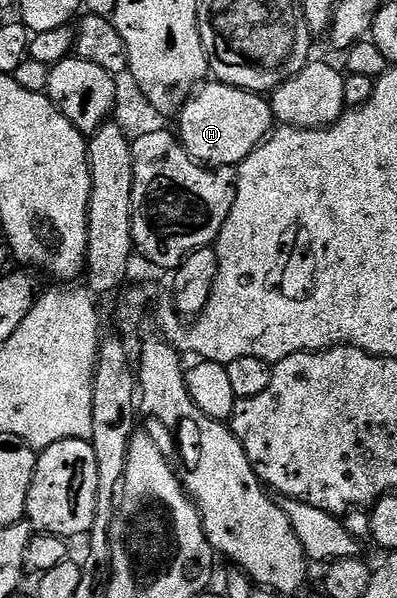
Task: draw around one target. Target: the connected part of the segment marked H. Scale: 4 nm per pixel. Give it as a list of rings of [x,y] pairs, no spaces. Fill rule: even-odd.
[[[210,81],[201,89],[195,90],[186,100],[176,116],[176,122],[176,134],[182,142],[182,148],[197,163],[217,169],[237,168],[238,164],[245,161],[268,138],[276,120],[269,98],[263,97],[259,92]]]

